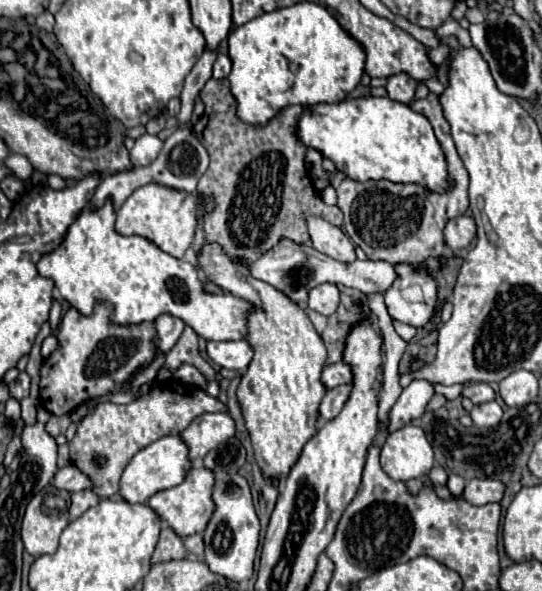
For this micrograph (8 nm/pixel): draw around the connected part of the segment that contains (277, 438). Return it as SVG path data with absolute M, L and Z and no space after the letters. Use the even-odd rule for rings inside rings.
M205 242L201 246L197 264L207 282L217 284L225 292L247 300L257 308L247 316L247 342L253 348L253 360L241 376L237 400L259 468L267 478L281 480L297 462L305 442L315 434L317 408L325 394L325 386L321 384L321 370L327 358L325 344L297 302L291 302L291 298L281 290L275 290L275 286L251 278L249 264L227 258L215 242Z

